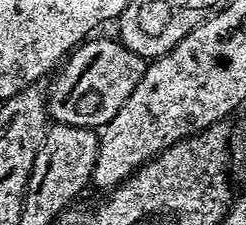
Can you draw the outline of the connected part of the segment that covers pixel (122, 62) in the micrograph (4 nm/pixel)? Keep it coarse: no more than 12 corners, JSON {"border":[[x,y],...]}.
{"border":[[83,42],[53,76],[54,123],[105,128],[148,63]]}

